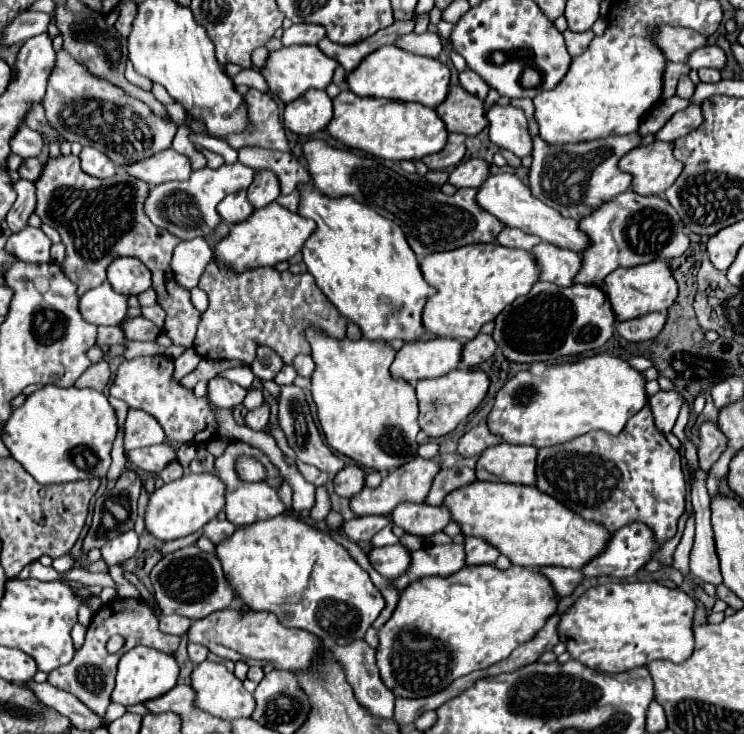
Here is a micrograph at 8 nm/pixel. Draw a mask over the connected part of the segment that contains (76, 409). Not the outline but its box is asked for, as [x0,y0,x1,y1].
[3,386,117,484]

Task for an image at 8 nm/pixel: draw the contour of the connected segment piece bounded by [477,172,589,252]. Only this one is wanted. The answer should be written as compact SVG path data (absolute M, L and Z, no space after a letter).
M509 172L503 174L491 174L477 190L477 204L493 214L497 220L501 220L505 226L509 228L521 228L529 234L539 236L543 242L555 244L559 248L567 248L567 250L575 250L575 252L583 252L589 244L589 238L577 228L575 220L563 218L557 210L549 208L547 204L543 204L541 200L537 200L531 190L515 176Z

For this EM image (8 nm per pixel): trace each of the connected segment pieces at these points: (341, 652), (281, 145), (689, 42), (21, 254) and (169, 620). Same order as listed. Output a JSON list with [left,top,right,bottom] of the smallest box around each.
[[331,640,395,718],[225,88,289,152],[651,26,707,62],[5,226,51,262],[157,614,191,636]]

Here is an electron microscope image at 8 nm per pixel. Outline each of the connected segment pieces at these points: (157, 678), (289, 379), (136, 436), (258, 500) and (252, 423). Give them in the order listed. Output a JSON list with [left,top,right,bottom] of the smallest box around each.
[[111,646,179,706],[273,366,297,386],[125,408,165,450],[215,442,285,526],[245,402,269,432]]

